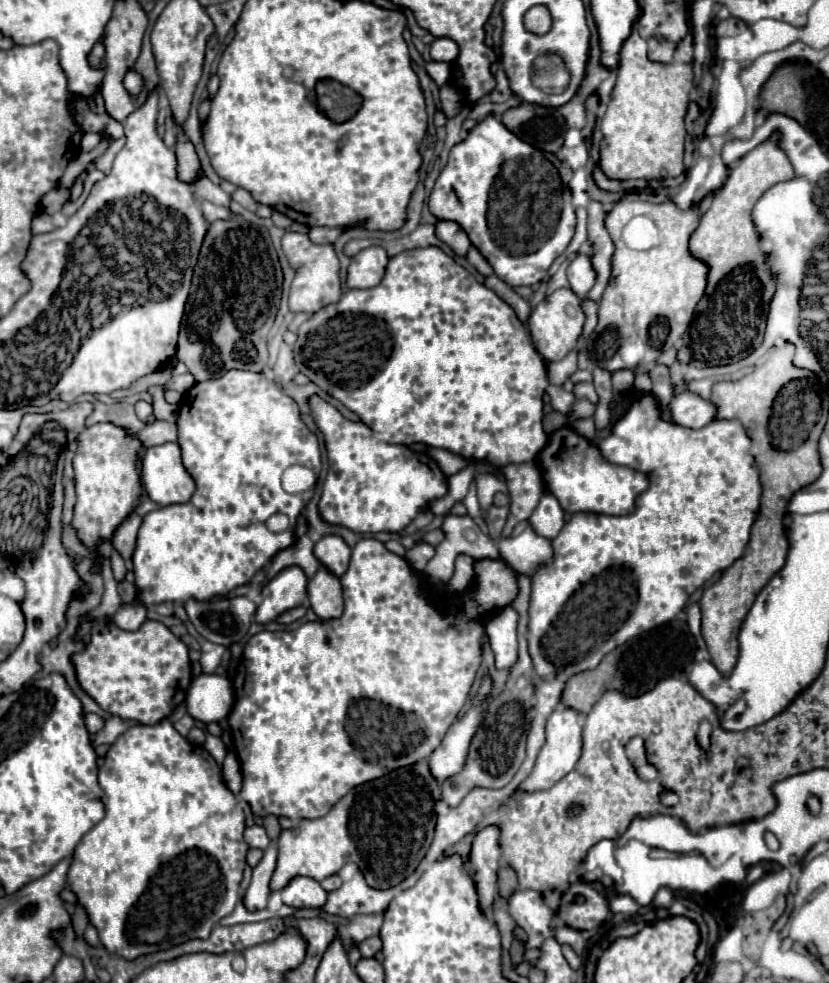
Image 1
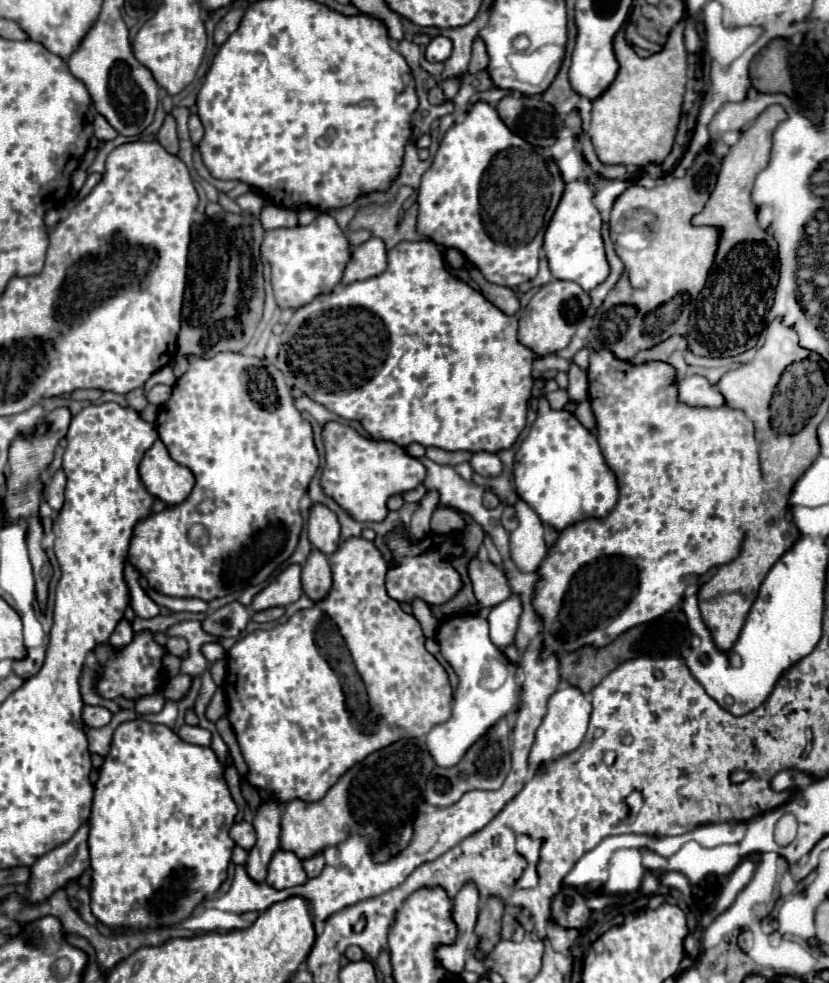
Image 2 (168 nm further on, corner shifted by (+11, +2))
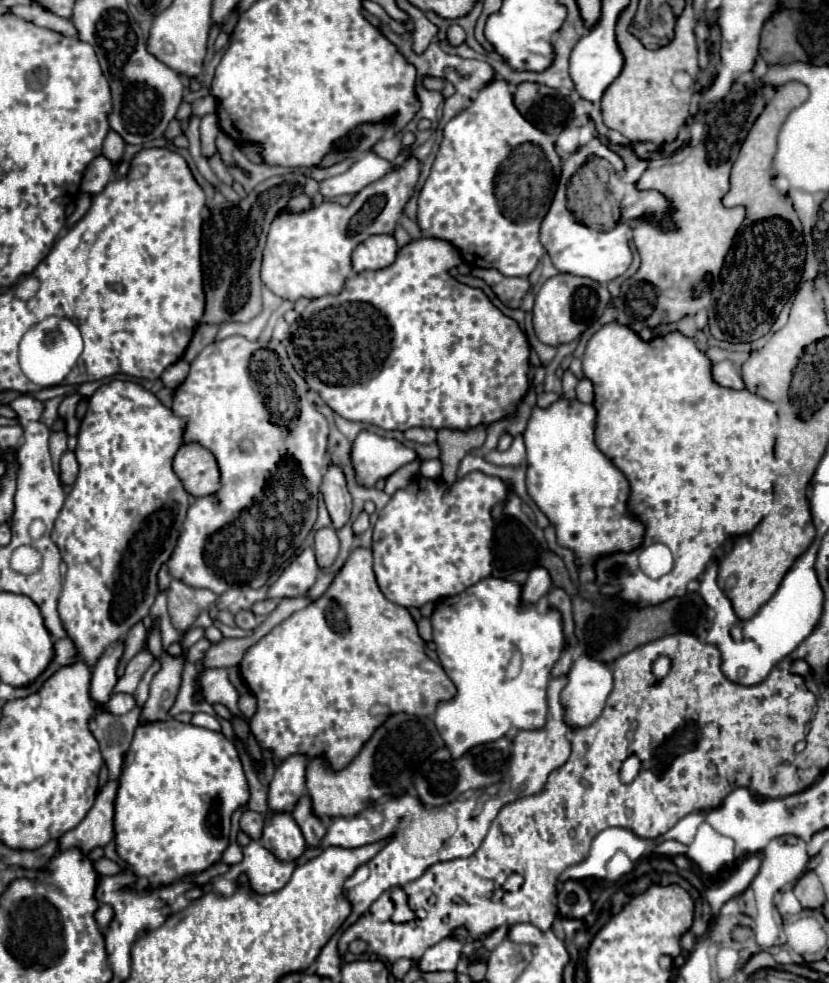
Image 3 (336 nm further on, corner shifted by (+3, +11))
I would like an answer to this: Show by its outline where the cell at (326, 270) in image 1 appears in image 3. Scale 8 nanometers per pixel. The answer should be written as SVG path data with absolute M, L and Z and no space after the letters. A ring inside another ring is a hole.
M409 158L381 180L365 186L347 208L335 202L323 202L301 214L279 212L271 224L267 250L263 252L261 278L267 288L289 302L337 294L349 278L351 252L371 234L393 234L417 178L419 162Z

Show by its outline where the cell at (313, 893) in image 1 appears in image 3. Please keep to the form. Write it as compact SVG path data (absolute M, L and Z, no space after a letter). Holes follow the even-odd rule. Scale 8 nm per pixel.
M269 814L259 842L267 850L273 850L277 858L285 858L285 862L297 860L307 848L305 838L291 814Z

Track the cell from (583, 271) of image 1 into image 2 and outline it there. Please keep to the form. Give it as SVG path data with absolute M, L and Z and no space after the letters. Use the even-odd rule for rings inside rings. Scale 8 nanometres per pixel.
M585 179L569 181L561 195L561 201L545 229L543 251L549 261L549 271L555 279L573 281L585 291L595 289L609 277L609 263L601 237L601 213L593 204L593 185Z

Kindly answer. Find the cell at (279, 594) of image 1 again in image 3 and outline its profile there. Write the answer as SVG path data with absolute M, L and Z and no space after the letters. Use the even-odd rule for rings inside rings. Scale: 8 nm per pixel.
M305 548L279 576L279 580L269 588L269 598L297 598L305 596L307 590L315 584L317 564L313 548Z

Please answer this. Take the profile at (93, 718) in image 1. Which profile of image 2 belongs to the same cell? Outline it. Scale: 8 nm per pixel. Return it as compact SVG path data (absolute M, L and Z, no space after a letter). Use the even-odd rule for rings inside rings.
M85 707L83 709L83 719L89 727L105 727L111 721L113 713L107 707Z

